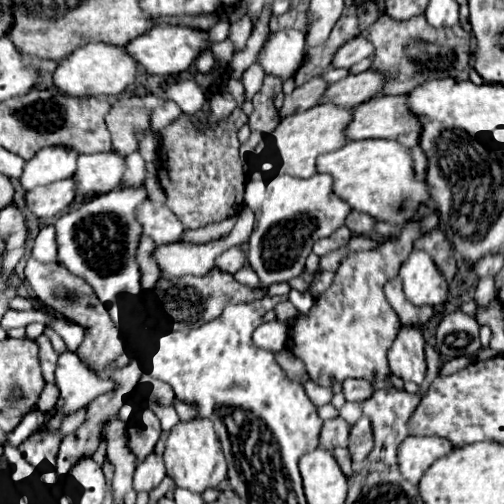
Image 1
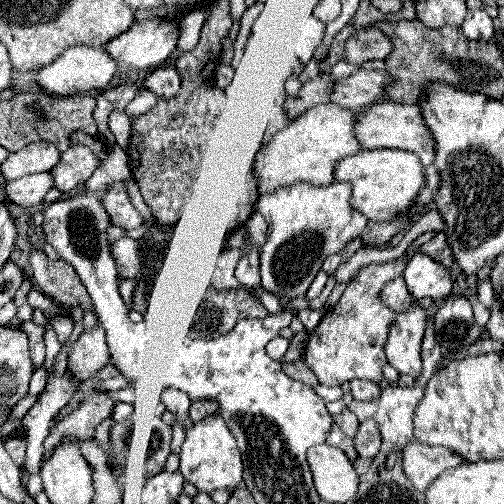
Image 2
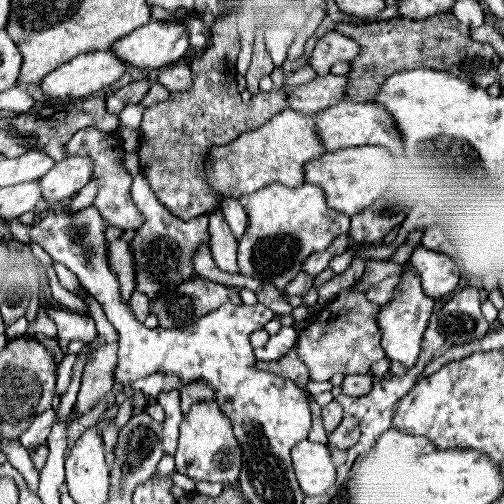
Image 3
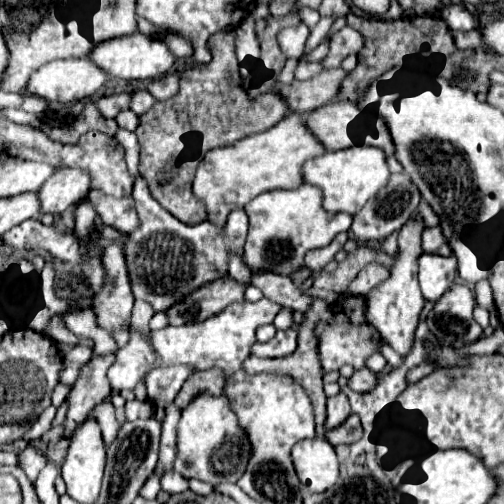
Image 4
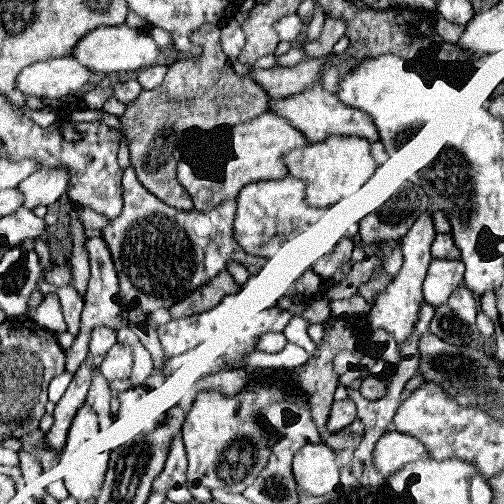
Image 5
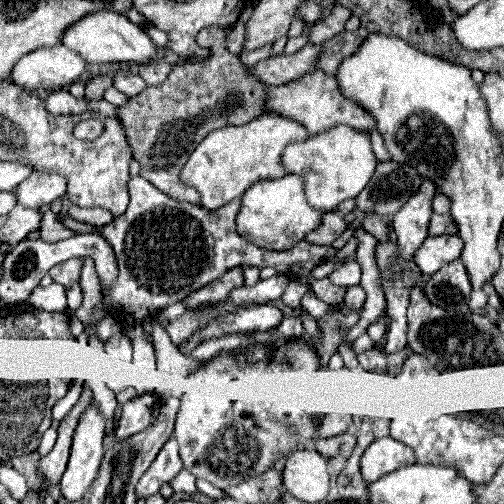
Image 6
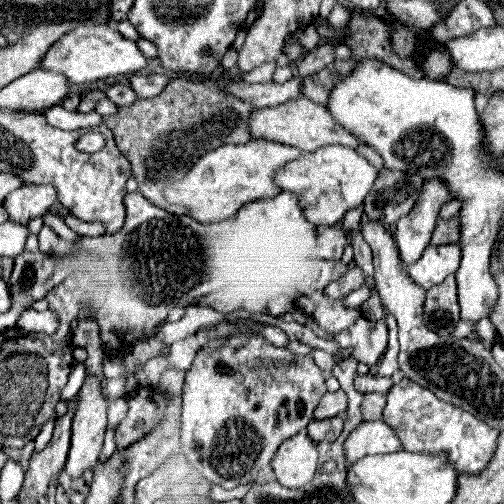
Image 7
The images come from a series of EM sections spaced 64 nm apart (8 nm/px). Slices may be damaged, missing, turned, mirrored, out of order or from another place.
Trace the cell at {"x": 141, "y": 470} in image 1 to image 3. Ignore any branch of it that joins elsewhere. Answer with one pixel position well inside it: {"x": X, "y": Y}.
{"x": 153, "y": 503}

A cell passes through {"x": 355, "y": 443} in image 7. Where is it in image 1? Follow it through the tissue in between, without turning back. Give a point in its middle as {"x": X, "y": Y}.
{"x": 418, "y": 454}

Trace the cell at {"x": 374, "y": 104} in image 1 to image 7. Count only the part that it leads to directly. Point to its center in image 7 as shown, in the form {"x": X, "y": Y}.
{"x": 306, "y": 125}

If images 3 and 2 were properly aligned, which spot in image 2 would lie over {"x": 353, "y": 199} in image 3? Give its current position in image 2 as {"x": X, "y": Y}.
{"x": 371, "y": 202}

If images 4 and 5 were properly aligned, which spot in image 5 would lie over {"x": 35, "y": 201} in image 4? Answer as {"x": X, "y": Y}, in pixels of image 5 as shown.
{"x": 28, "y": 192}

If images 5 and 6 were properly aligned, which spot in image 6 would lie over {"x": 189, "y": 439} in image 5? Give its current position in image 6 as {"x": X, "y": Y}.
{"x": 181, "y": 433}

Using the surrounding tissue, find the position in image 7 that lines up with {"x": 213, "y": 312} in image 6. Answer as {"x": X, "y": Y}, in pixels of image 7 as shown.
{"x": 210, "y": 320}

